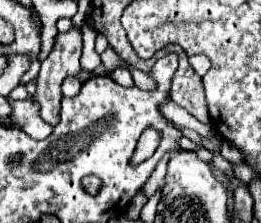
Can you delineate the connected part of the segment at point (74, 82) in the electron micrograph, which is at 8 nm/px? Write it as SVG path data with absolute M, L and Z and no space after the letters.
M70 76L62 82L62 94L64 96L76 96L80 92L80 86L82 86L80 80L76 76Z

